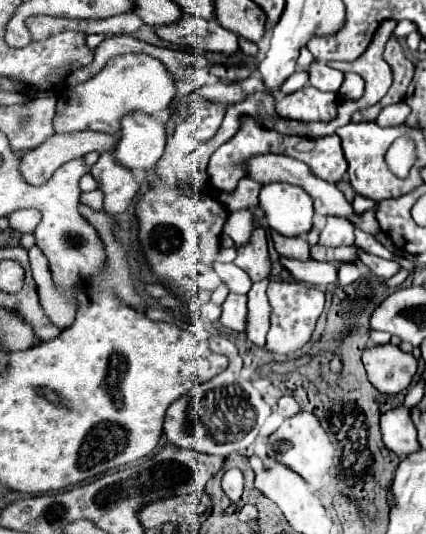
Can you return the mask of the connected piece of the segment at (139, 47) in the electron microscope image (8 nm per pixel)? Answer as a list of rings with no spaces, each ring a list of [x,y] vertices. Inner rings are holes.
[[[108,36],[94,52],[94,60],[86,66],[86,68],[80,68],[76,70],[76,74],[72,74],[68,80],[66,80],[66,86],[76,86],[80,82],[84,82],[86,78],[92,78],[94,74],[100,72],[100,68],[104,68],[104,64],[108,60],[112,60],[114,56],[120,56],[120,54],[128,54],[128,52],[136,52],[136,54],[148,54],[154,52],[154,58],[162,56],[162,47],[152,46],[152,44],[146,44],[142,40],[136,40],[132,36]]]

